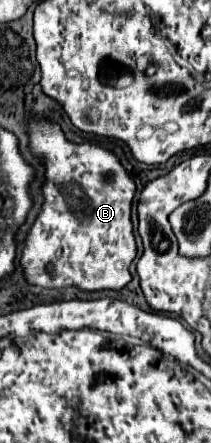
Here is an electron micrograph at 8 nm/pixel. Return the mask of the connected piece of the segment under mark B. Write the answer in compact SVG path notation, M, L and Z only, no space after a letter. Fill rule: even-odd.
M28 116L26 134L32 156L38 156L46 168L42 184L44 202L24 240L20 260L26 282L52 290L68 286L88 292L122 290L130 278L128 266L137 255L130 220L136 192L134 178L112 150L88 142L74 144L48 118Z

